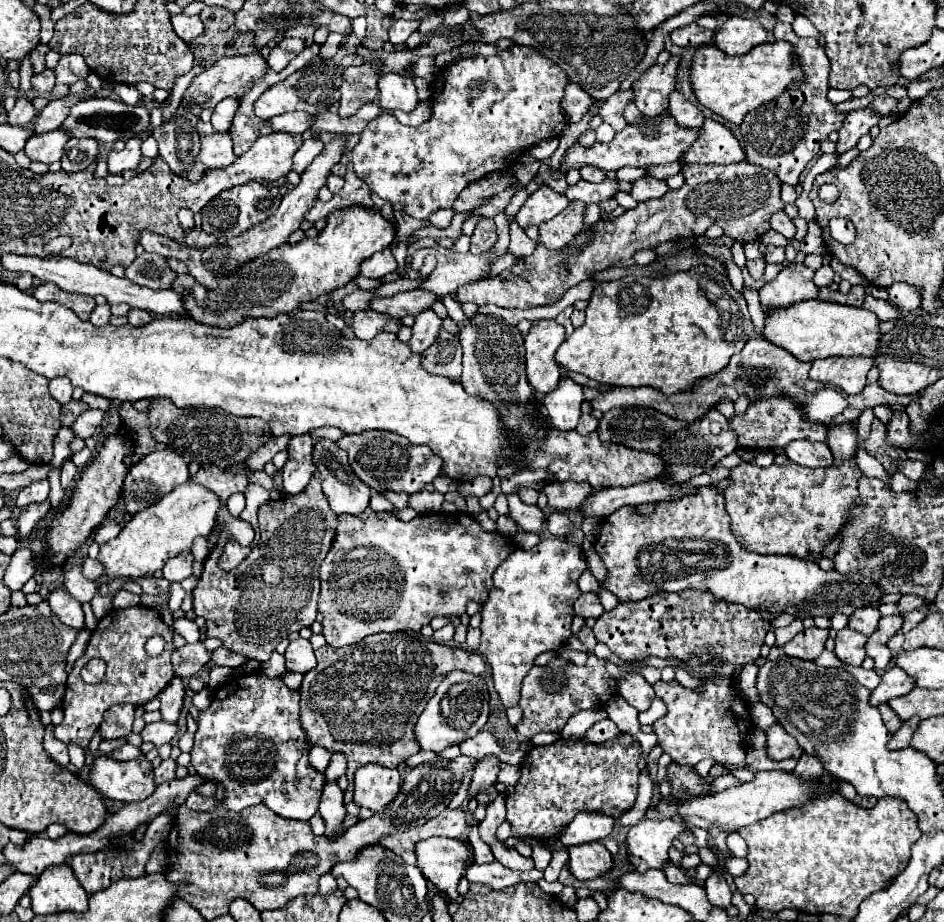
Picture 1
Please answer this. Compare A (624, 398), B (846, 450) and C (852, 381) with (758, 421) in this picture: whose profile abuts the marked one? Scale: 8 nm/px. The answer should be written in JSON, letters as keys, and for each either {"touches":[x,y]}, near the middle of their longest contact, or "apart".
{"A":{"touches":[795,402]},"B":{"touches":[827,434]},"C":"apart"}

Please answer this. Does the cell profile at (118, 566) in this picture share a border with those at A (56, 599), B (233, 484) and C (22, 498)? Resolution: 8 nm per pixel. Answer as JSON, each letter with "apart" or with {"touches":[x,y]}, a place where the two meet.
{"A":"apart","B":{"touches":[209,489]},"C":"apart"}

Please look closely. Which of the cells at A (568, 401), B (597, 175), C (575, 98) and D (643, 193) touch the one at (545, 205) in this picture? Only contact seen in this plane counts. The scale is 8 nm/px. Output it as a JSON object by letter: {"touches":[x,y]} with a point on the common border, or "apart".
{"A":"apart","B":"apart","C":"apart","D":"apart"}

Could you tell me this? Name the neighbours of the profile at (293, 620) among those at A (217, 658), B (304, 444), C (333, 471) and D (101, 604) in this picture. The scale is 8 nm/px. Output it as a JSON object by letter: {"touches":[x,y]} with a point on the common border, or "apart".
{"A":{"touches":[234,652]},"B":{"touches":[305,487]},"C":{"touches":[325,495]},"D":"apart"}

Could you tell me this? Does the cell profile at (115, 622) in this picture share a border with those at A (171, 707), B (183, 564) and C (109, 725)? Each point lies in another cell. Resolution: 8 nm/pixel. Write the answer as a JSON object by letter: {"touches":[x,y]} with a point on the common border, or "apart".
{"A":{"touches":[166,685]},"B":"apart","C":{"touches":[110,707]}}

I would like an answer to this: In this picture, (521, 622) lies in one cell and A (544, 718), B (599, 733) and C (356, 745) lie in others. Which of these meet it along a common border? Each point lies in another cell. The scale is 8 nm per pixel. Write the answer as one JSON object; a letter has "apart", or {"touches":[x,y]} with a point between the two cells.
{"A":{"touches":[521,684]},"B":"apart","C":{"touches":[483,658]}}

